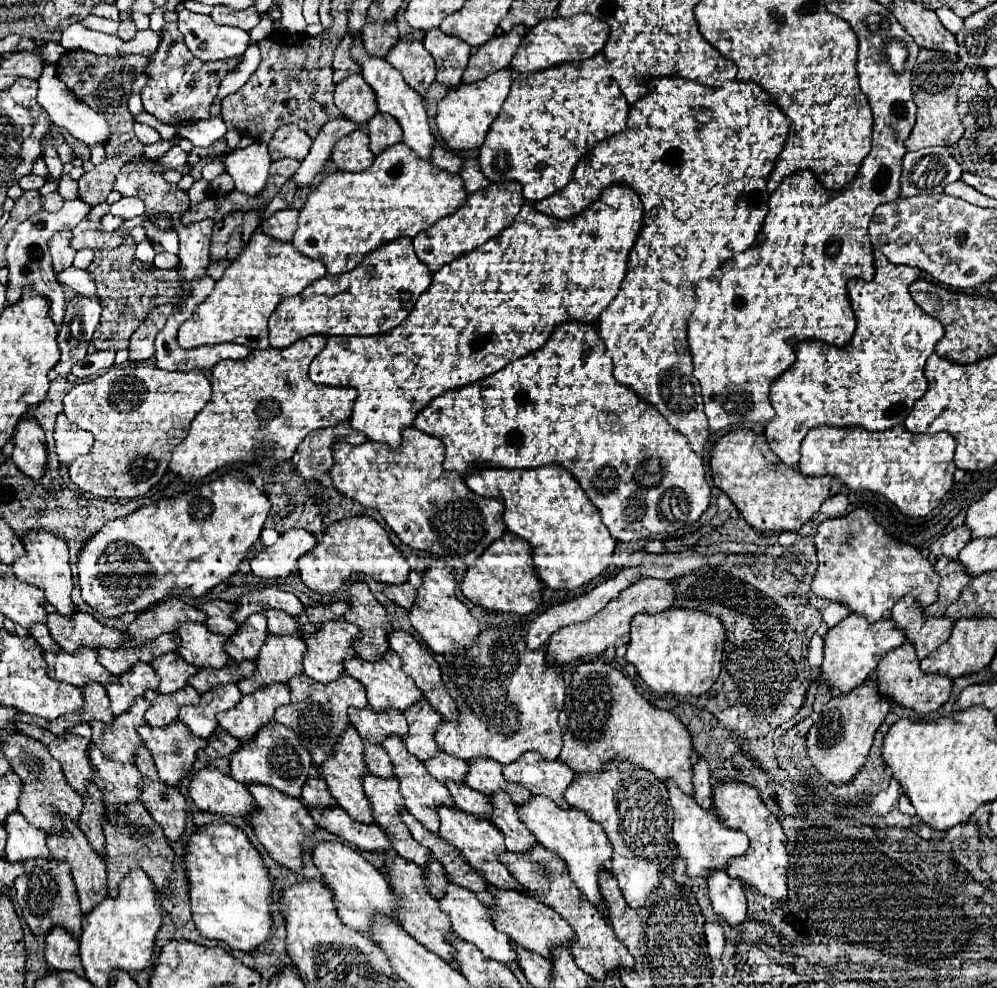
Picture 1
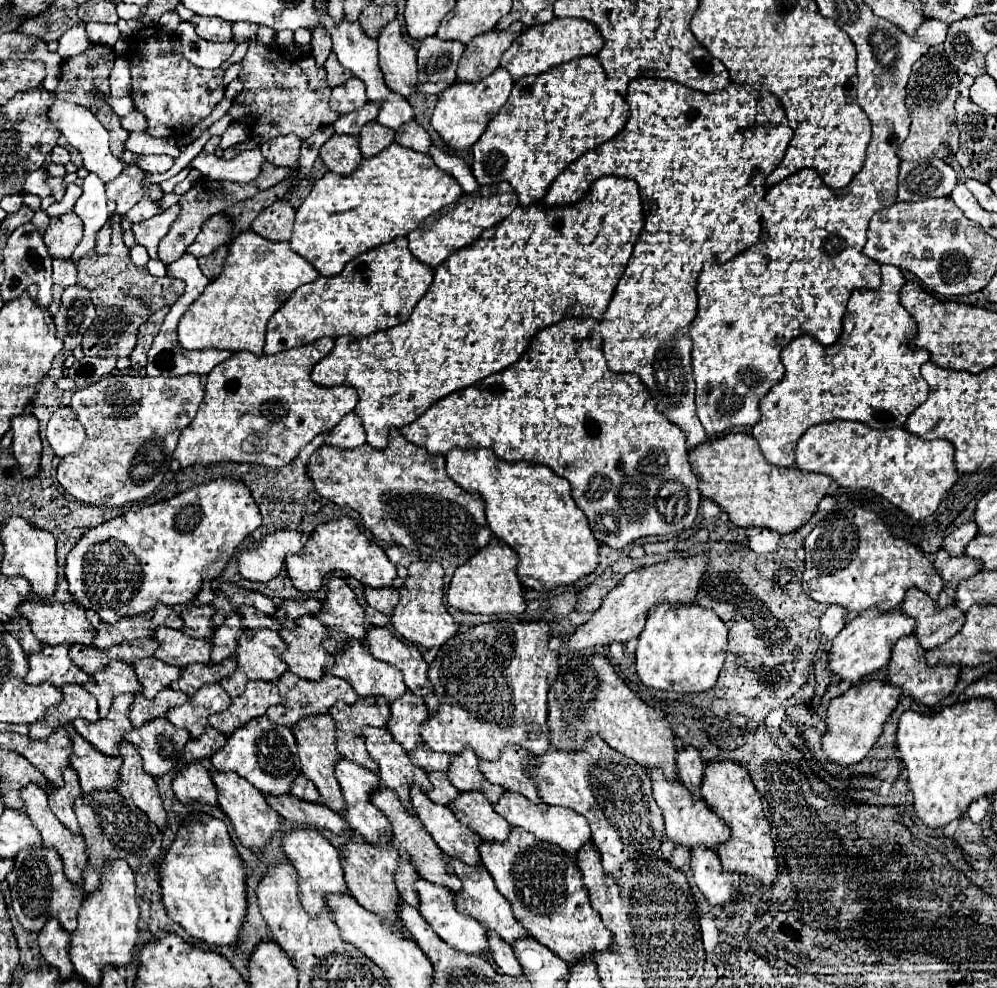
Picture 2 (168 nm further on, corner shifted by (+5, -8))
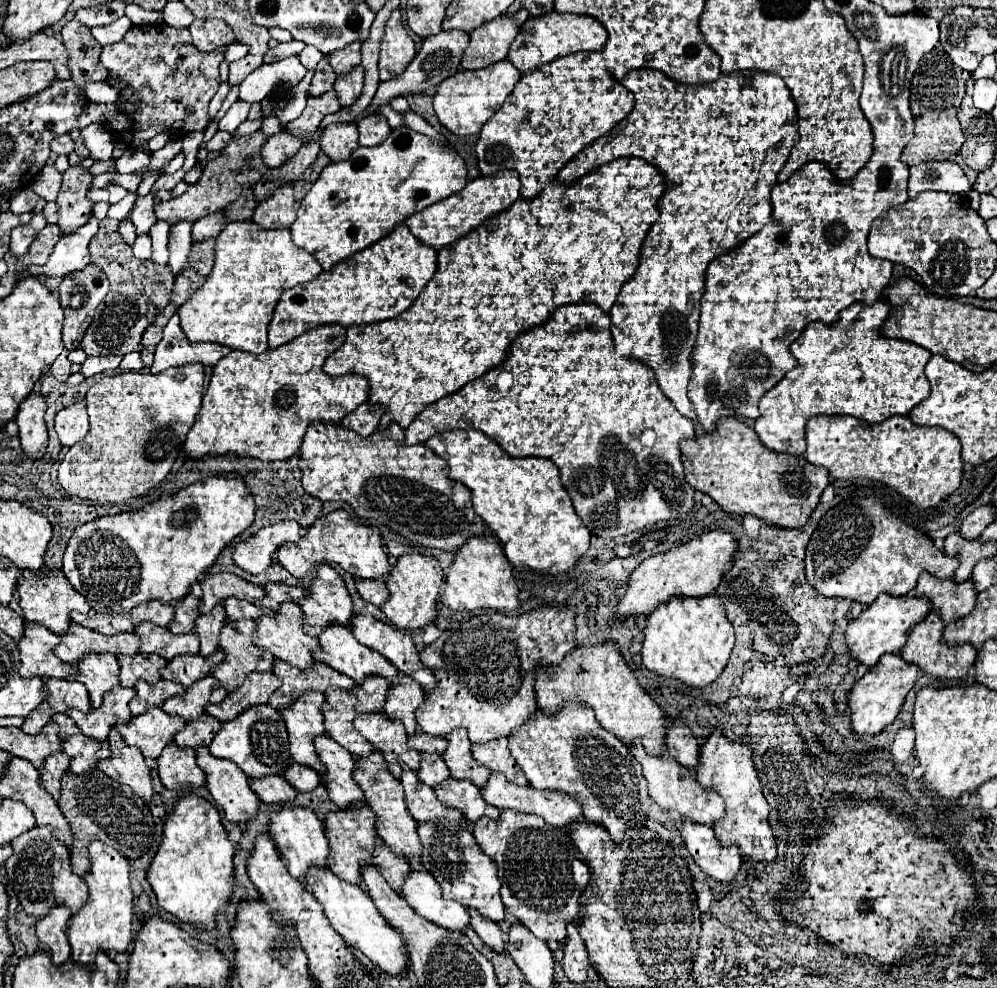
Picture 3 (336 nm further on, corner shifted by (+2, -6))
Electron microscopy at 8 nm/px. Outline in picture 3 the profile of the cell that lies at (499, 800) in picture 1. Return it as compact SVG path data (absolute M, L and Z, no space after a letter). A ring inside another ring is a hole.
M449 778L435 788L435 794L441 800L441 804L461 810L463 816L471 822L477 822L483 816L487 816L491 820L497 820L497 816L501 814L499 808L489 806L483 800L481 790L475 784L471 784L469 780Z

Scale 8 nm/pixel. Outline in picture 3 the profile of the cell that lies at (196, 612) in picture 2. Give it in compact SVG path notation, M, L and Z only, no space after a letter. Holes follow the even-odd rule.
M185 596L175 606L175 620L169 624L173 634L189 634L195 628L195 620L199 618L199 602L195 596Z

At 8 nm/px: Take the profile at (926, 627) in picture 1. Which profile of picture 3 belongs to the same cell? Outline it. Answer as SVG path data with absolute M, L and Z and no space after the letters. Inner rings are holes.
M923 572L915 586L915 596L929 598L933 612L939 612L939 618L945 624L951 624L955 618L963 618L973 610L977 592L971 580L955 584L953 578L939 580Z

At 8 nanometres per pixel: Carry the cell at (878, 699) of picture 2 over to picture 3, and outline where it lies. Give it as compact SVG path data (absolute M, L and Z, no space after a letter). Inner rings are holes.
M897 654L881 656L877 666L871 668L861 680L857 680L847 696L853 732L861 738L875 736L875 734L883 732L883 728L889 726L897 718L897 714L905 702L905 696L917 682L917 678L919 678L919 670L915 668L915 664L907 664Z

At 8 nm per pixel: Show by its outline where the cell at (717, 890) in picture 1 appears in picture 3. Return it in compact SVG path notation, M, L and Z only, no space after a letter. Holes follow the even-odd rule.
M683 820L681 836L689 854L709 878L729 884L737 876L743 862L743 858L739 856L739 848L723 848L715 838L713 828Z

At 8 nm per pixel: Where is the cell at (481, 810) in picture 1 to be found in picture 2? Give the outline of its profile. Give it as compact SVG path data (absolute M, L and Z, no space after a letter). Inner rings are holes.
M428 772L428 780L432 782L432 790L428 792L428 798L436 804L448 806L452 798L456 798L458 790L448 782L444 772Z

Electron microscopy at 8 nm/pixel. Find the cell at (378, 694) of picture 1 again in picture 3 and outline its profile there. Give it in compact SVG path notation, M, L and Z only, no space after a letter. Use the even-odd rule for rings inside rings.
M333 624L329 628L323 630L323 634L319 636L319 644L321 644L321 650L315 650L315 660L317 662L323 662L327 666L331 666L333 670L353 678L357 684L361 684L367 676L381 676L385 678L391 686L395 686L399 682L399 670L385 658L381 656L379 652L363 646L361 642L355 640L353 632L347 628L347 626L339 626L339 624Z

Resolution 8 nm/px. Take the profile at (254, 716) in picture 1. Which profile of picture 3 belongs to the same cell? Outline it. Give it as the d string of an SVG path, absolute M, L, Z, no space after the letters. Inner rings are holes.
M251 672L243 686L229 692L221 704L207 704L205 712L221 722L235 720L241 712L251 706L261 706L269 702L269 696L279 688L279 678L273 672Z

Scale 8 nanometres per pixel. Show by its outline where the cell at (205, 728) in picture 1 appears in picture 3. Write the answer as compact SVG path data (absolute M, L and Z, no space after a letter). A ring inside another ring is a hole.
M207 676L193 686L185 690L181 696L173 696L163 704L163 710L167 714L177 714L183 720L199 720L199 716L205 712L207 704L221 704L227 696L227 690L221 686L219 680L213 676Z

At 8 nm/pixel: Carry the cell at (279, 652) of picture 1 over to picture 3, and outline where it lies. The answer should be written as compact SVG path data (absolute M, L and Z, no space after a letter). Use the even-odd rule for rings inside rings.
M255 620L227 622L221 630L219 646L225 652L225 662L213 668L213 676L223 684L227 692L239 688L251 672L267 672L273 668L271 652L259 648L251 638L257 630Z

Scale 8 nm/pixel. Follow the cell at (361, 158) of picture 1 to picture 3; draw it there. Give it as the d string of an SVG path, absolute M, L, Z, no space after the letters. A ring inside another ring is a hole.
M353 122L329 124L321 134L321 150L333 162L347 160L355 148L359 148L359 142L357 142L357 126Z

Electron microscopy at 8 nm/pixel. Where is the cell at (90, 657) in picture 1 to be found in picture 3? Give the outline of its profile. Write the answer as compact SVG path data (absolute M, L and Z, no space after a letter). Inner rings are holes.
M25 624L25 636L19 640L19 652L21 652L21 670L19 674L23 678L31 678L31 676L41 676L41 678L73 678L75 676L75 666L61 662L55 654L53 648L55 644L59 644L59 636L53 634L51 630L47 630L45 626L39 624Z

